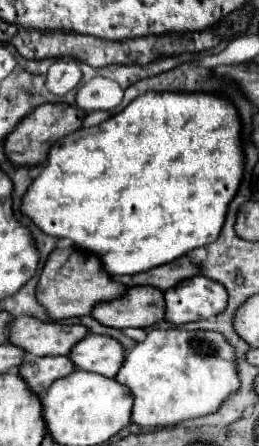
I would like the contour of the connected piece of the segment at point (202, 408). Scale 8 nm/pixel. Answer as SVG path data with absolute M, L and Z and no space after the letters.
M152 330L144 342L126 352L124 366L116 374L116 382L126 386L134 396L132 422L142 428L168 428L188 418L198 418L218 410L222 400L238 390L238 374L234 364L234 350L222 334L212 330Z

